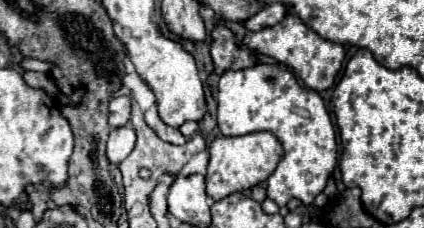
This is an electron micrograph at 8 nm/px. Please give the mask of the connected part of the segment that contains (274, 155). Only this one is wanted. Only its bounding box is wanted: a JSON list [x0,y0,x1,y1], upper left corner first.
[206,132,282,200]

